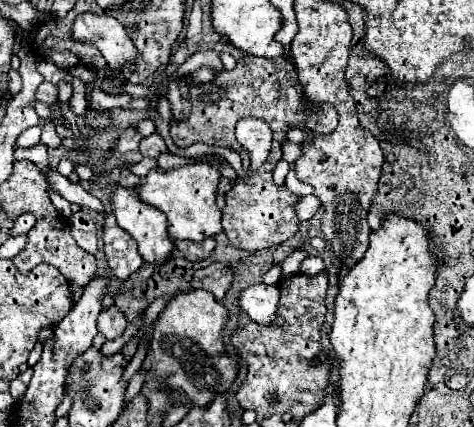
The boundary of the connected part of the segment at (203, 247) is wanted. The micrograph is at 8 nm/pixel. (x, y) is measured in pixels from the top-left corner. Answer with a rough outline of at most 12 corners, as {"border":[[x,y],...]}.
{"border":[[176,241],[178,249],[190,261],[202,261],[214,251],[216,241],[200,243]]}

